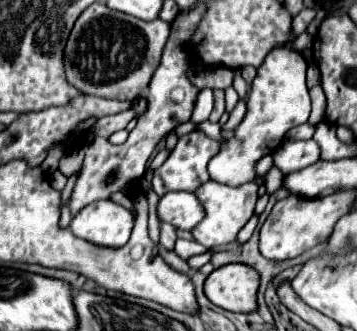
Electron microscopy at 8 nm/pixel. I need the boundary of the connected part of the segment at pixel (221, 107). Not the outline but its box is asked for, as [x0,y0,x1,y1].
[209,90,225,122]

